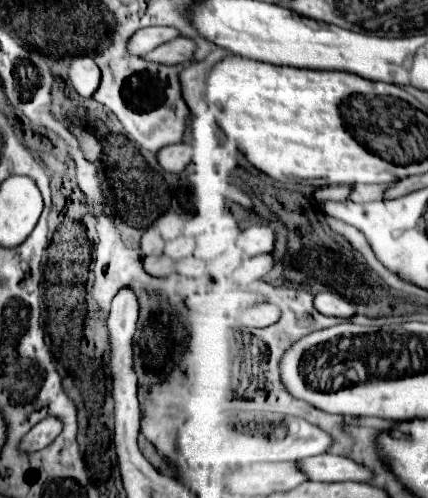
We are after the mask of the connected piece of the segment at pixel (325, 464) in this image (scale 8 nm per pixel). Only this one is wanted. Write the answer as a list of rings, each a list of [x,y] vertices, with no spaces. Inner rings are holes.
[[[317,455],[297,461],[297,467],[311,481],[367,481],[371,473],[355,461],[339,455]]]

